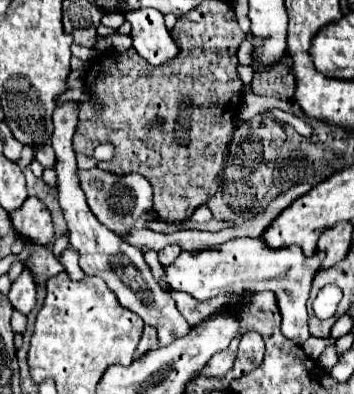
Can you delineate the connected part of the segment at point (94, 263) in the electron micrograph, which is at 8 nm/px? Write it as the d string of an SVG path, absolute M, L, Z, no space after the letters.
M64 102L54 110L54 134L52 134L52 146L56 150L56 172L58 172L56 188L58 188L60 208L70 228L70 246L80 254L80 268L84 274L102 278L124 308L138 314L148 326L156 328L158 346L162 348L172 340L186 336L186 332L190 332L190 326L184 320L184 316L178 312L170 290L164 290L154 280L150 266L146 264L146 260L142 260L142 250L126 244L120 236L114 236L114 232L104 228L104 224L100 224L98 220L94 220L94 214L90 212L86 204L86 196L78 184L78 176L76 176L78 166L72 150L72 136L78 124L78 106L80 102Z

